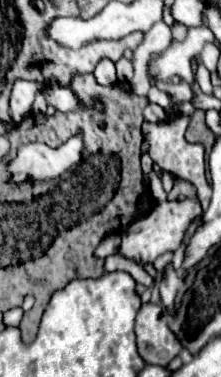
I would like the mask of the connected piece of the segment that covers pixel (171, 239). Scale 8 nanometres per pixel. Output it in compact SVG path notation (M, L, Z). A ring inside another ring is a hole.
M187 198L183 202L177 202L177 200L157 202L157 206L143 220L137 222L137 226L129 226L121 234L121 244L119 244L117 254L121 254L123 258L131 258L139 264L151 264L161 254L175 252L181 246L181 240L183 240L183 234L185 234L187 226L199 214L201 214L201 204L199 204L197 198L193 198L193 200Z

